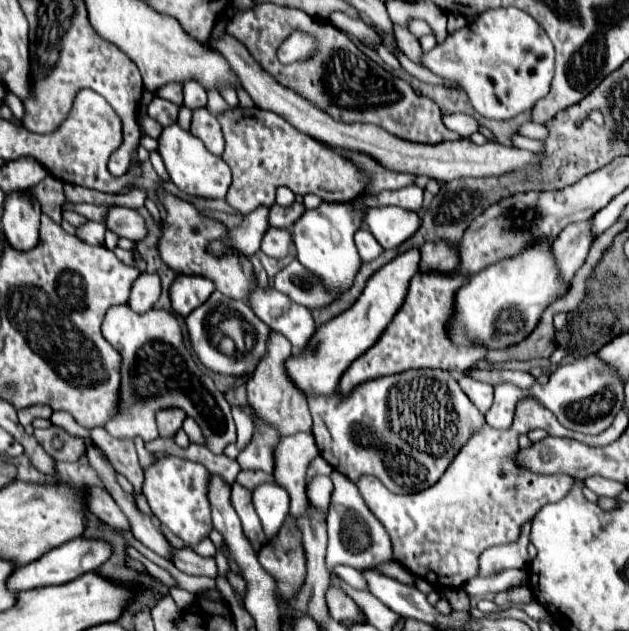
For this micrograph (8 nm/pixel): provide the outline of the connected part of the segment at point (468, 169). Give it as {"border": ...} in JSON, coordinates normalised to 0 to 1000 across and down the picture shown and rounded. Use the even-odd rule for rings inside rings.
{"border":[[[351,55],[345,62],[332,59],[329,74],[345,81],[364,100],[364,106],[377,119],[383,138],[399,151],[399,157],[405,160],[409,170],[428,173],[434,179],[447,179],[447,185],[453,185],[469,204],[475,204],[479,211],[485,211],[504,223],[587,246],[612,268],[625,268],[631,274],[679,277],[695,287],[720,287],[730,281],[797,277],[797,274],[806,274],[816,268],[828,268],[838,258],[860,255],[860,246],[854,246],[854,242],[800,233],[800,230],[790,230],[781,223],[771,230],[755,230],[746,220],[707,223],[707,230],[660,230],[653,223],[638,223],[638,220],[625,217],[622,211],[612,211],[612,204],[606,204],[599,198],[548,198],[542,192],[529,192],[520,179],[510,179],[510,173],[504,173],[501,166],[491,166],[491,160],[485,160],[482,154],[472,154],[472,147],[466,147],[463,141],[453,141],[450,135],[434,128],[434,122],[428,122],[428,116],[421,116],[402,97],[402,90],[396,90],[396,81],[390,78],[390,71],[383,71],[374,59],[364,59],[364,55]]]}

